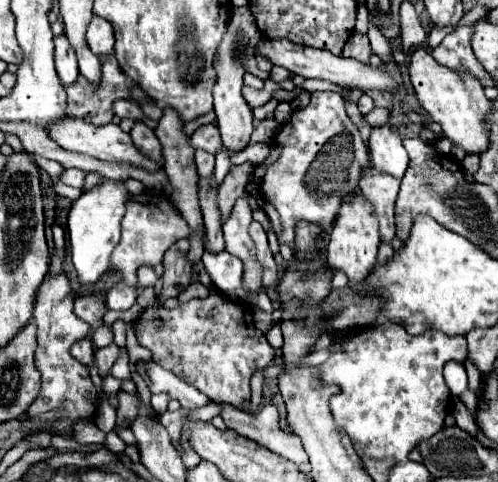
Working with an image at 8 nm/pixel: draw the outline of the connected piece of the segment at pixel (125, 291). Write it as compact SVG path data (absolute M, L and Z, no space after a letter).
M118 283L108 291L108 309L116 309L116 311L128 311L134 303L136 303L136 287L128 287L126 283Z

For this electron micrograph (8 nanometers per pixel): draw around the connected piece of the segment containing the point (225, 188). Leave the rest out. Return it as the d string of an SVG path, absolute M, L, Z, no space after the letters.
M242 163L232 167L232 171L226 175L226 179L222 181L220 189L218 189L218 203L222 209L222 219L226 221L236 199L246 195L246 185L252 177L252 163Z

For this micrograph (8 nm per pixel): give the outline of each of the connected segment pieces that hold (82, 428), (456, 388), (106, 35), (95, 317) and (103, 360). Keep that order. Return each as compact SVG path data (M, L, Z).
M82 421L74 425L74 437L78 443L98 443L98 445L106 445L106 433L102 433L94 423Z
M462 363L444 365L444 379L446 379L446 385L450 387L452 395L460 395L464 389L468 389L466 369L464 369Z
M98 15L92 19L88 33L86 33L88 45L94 55L108 55L114 51L114 31L112 25L106 19L100 19Z
M94 293L94 295L82 295L76 299L74 307L76 307L76 315L86 321L90 327L100 327L102 325L102 317L106 313L104 307L104 295L106 293Z
M114 343L108 345L108 347L104 347L104 349L98 349L96 351L96 365L98 365L98 373L102 377L112 369L114 361L118 359L118 353L120 353L120 349Z

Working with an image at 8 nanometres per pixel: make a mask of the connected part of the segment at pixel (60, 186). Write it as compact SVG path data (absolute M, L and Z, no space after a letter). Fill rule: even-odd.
M59 178L53 181L53 188L57 195L61 197L66 197L72 201L78 199L78 197L80 197L80 195L82 194L81 189L65 185L60 181Z

